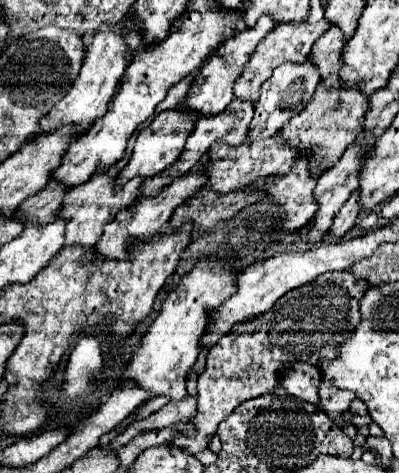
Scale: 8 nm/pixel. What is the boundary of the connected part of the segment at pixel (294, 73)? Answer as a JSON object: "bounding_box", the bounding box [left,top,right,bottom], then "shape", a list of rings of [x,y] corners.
{"bounding_box":[247,60,319,140],"shape":[[[307,60],[303,64],[281,64],[279,68],[275,68],[271,80],[267,80],[267,84],[263,84],[263,88],[261,88],[261,100],[255,104],[255,116],[251,120],[247,140],[263,140],[263,138],[271,138],[275,132],[279,132],[281,126],[291,116],[301,112],[303,106],[311,100],[317,84],[319,84],[319,72],[311,64],[311,60]]]}

